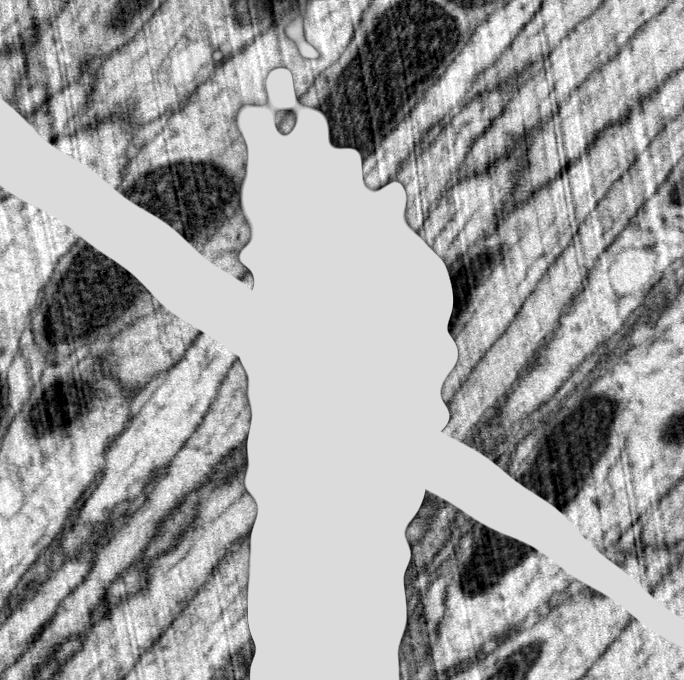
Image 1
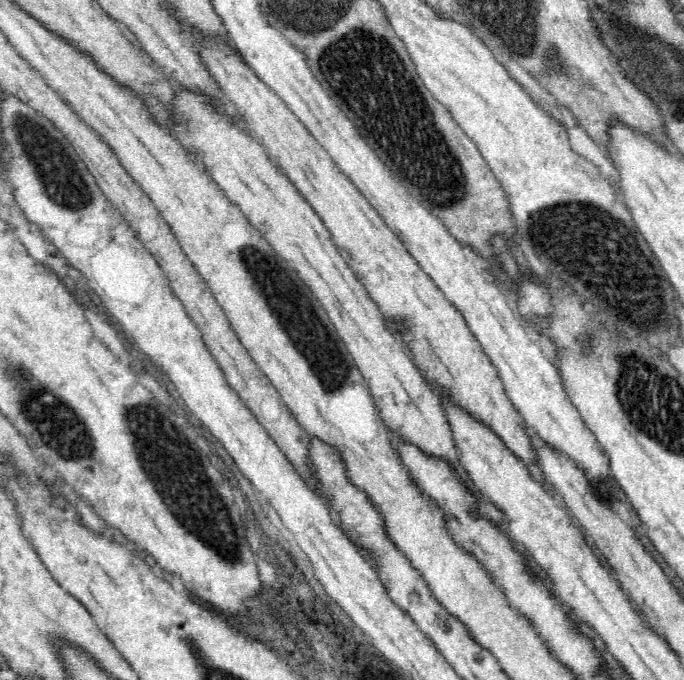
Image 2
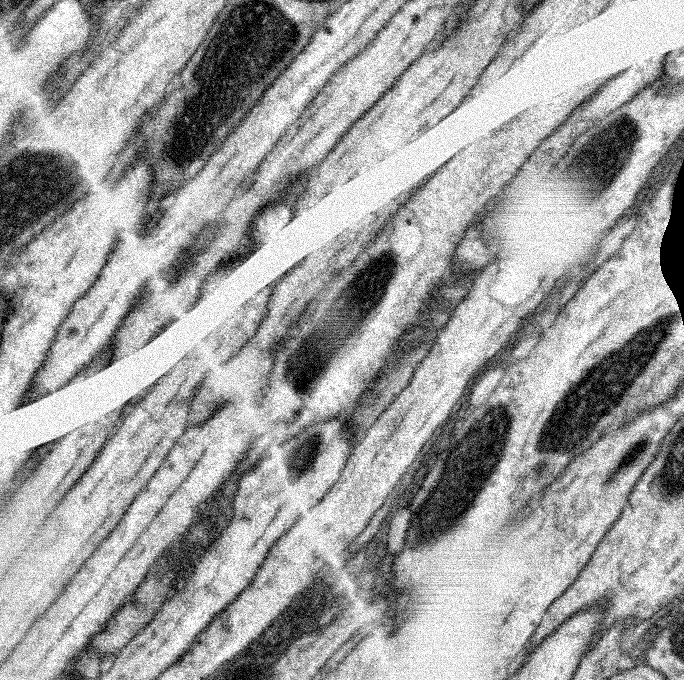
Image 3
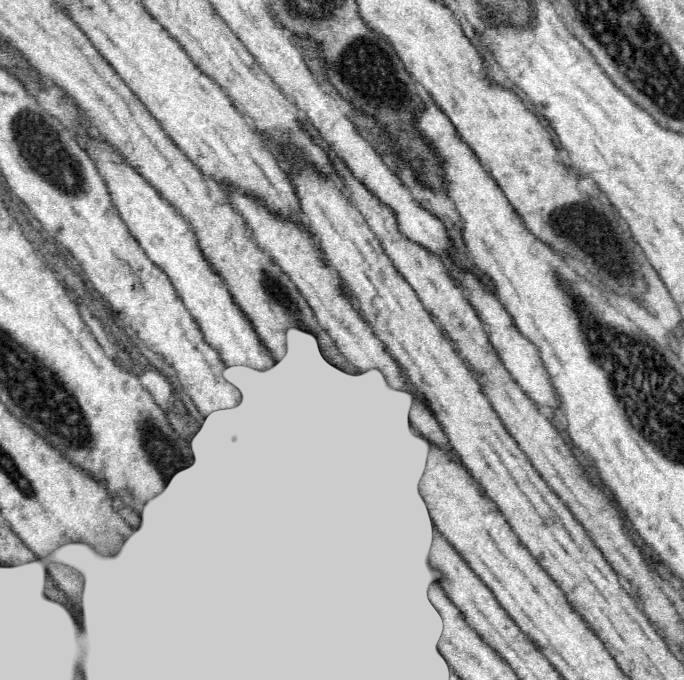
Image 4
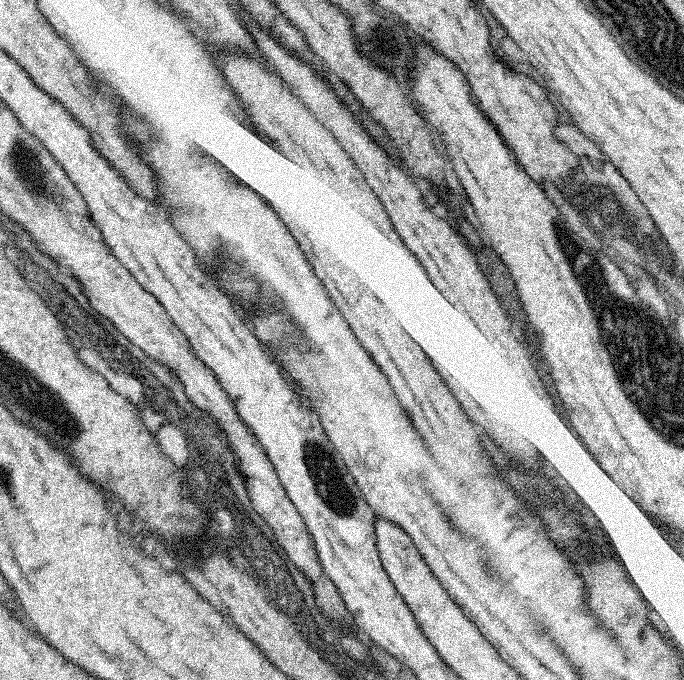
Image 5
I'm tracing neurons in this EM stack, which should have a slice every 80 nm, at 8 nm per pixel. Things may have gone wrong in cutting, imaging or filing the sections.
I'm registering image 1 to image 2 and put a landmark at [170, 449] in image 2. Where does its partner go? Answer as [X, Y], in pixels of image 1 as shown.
[575, 434]

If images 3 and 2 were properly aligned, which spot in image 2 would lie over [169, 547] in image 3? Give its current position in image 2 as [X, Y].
[462, 561]

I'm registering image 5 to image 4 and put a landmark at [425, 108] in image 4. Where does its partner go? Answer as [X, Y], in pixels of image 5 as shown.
[442, 79]

